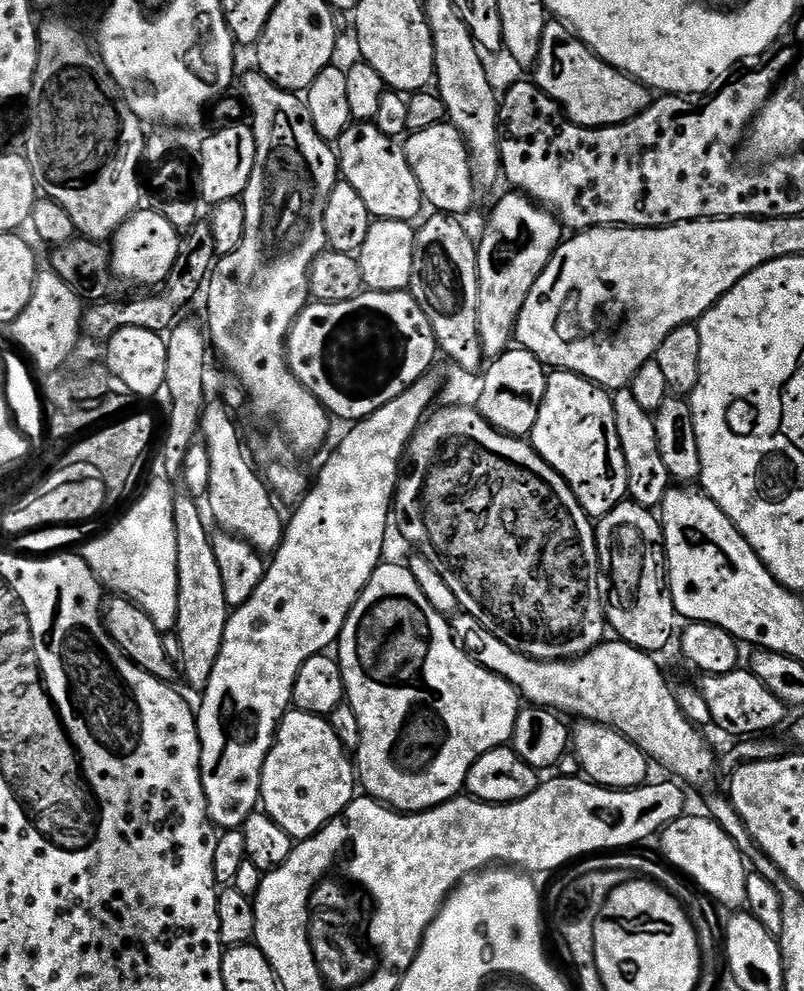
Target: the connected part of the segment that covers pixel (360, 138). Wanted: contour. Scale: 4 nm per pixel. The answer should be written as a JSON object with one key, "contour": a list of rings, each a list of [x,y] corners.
{"contour":[[[353,122],[340,135],[338,141],[338,172],[343,183],[354,186],[366,202],[366,210],[377,220],[406,220],[415,221],[420,211],[425,211],[424,195],[418,186],[418,178],[414,178],[414,170],[410,170],[410,162],[406,162],[403,147],[393,137],[382,134],[374,122]]]}

